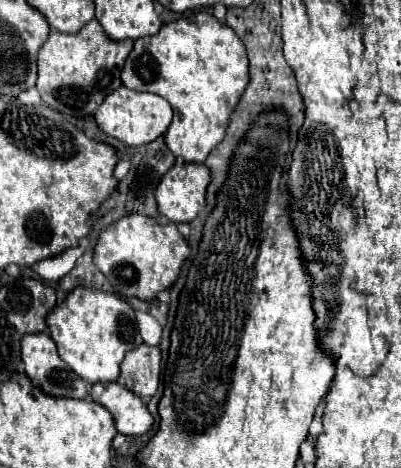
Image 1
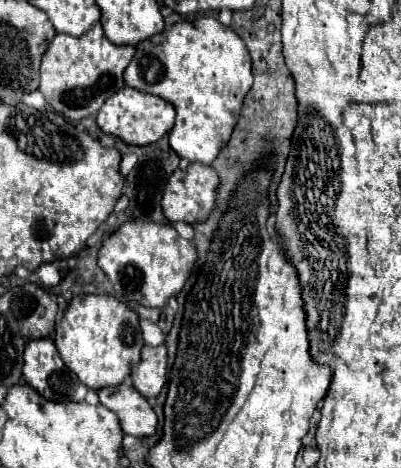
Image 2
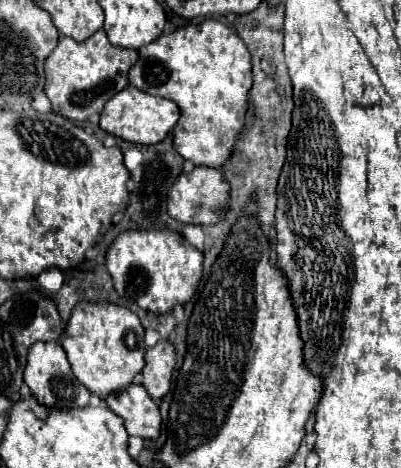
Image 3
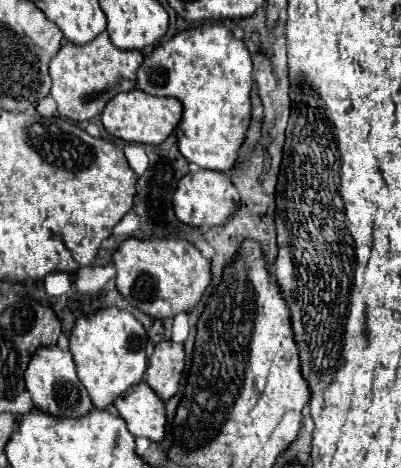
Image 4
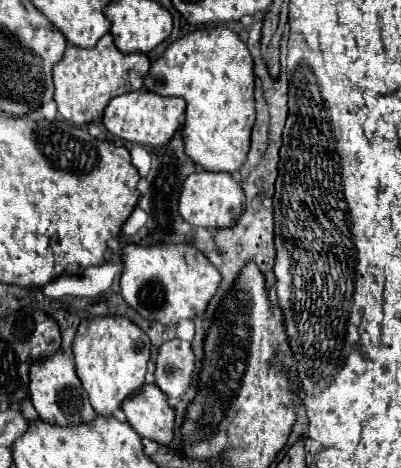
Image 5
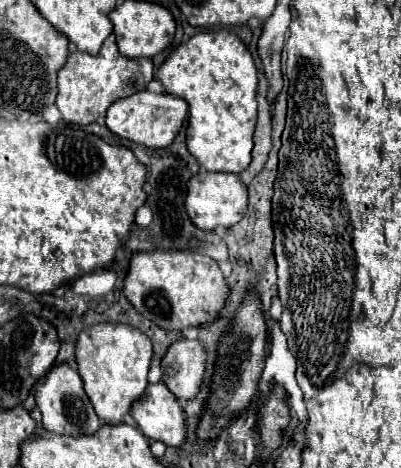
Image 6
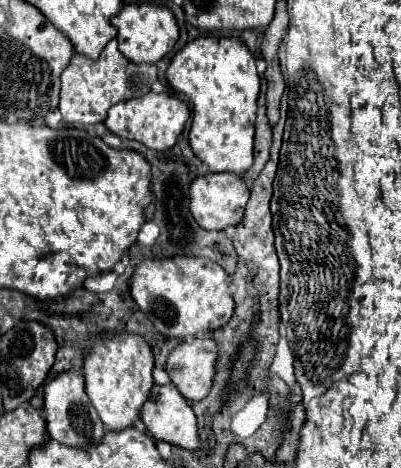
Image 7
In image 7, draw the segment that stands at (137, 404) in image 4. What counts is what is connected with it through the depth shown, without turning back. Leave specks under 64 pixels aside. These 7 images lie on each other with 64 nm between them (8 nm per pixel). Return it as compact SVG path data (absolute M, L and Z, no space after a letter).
M154 384L152 386L148 400L140 408L140 420L146 424L148 434L156 440L164 440L172 446L180 446L186 450L194 450L200 446L196 416L192 412L190 404L180 396L180 392L176 392L176 388L172 388L172 384L164 384L164 386Z

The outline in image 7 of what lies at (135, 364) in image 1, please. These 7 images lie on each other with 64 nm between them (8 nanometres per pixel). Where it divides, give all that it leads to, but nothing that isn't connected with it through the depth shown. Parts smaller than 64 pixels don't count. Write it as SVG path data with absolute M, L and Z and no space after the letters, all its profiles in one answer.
M204 336L180 342L170 352L164 370L188 402L198 402L210 392L214 364L216 342Z

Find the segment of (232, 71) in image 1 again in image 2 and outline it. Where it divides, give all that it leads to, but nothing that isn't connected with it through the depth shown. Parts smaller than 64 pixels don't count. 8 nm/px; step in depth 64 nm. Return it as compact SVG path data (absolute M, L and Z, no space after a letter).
M198 16L192 22L178 22L164 32L142 40L136 46L136 54L128 68L124 70L124 82L140 92L156 94L164 100L168 100L176 110L176 122L174 128L168 134L170 148L188 162L200 162L200 164L212 164L216 158L216 152L224 148L224 140L232 134L232 128L236 126L236 116L240 116L242 100L252 86L252 66L248 50L244 48L240 36L230 26L220 24L212 16Z

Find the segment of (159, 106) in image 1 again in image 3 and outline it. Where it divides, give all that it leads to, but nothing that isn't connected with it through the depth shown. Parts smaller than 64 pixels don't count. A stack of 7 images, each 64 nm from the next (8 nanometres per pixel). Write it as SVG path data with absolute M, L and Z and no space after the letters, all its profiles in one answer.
M128 86L106 102L106 106L100 114L100 128L104 132L118 136L132 144L156 144L168 136L168 132L174 128L178 116L180 116L180 110L172 100L156 98L134 86Z

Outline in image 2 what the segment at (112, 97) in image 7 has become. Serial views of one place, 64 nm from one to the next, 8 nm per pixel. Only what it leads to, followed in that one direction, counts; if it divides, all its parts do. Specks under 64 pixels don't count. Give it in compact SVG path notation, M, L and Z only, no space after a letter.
M94 24L82 36L56 34L48 44L42 66L40 66L40 86L38 90L44 94L48 106L68 120L82 120L98 112L112 92L124 88L124 68L130 64L134 56L134 46L116 46L106 36L100 24Z

